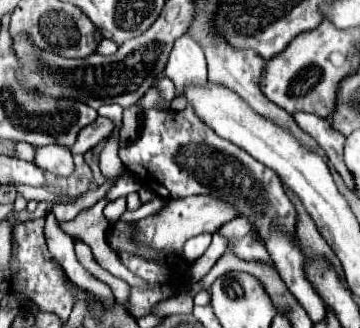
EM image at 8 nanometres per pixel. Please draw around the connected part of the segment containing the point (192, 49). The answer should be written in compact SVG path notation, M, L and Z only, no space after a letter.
M181 35L173 45L169 55L165 75L175 83L175 89L181 91L187 83L205 83L207 81L207 63L201 45L189 35Z

